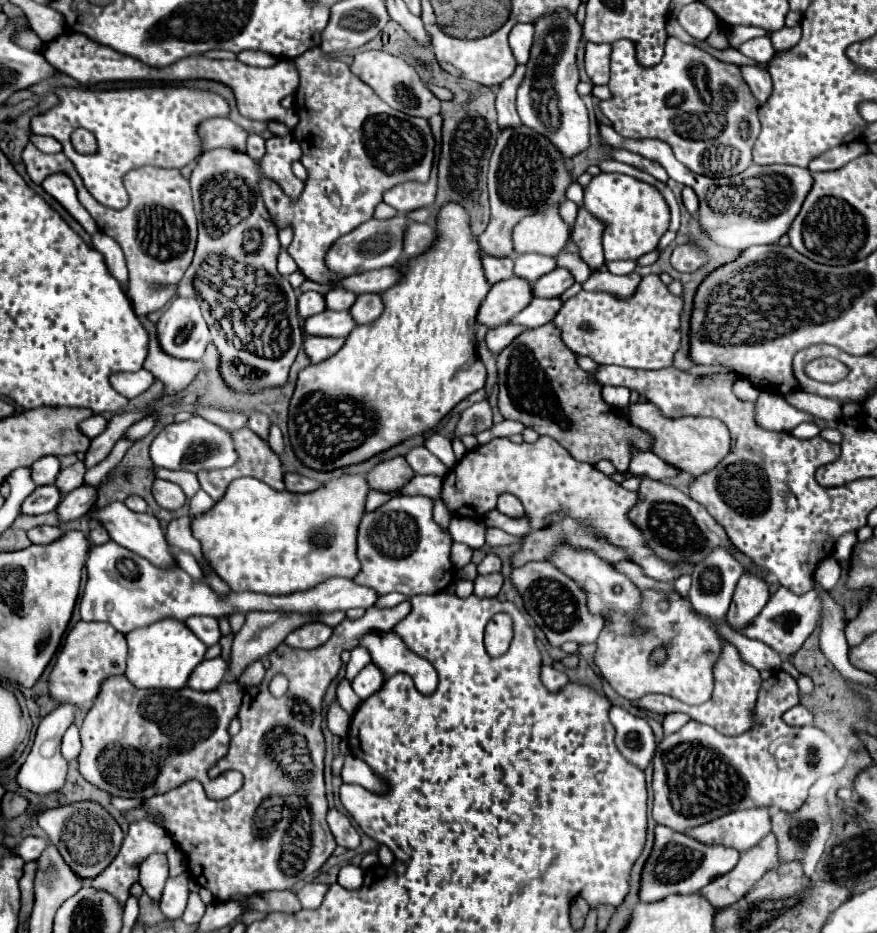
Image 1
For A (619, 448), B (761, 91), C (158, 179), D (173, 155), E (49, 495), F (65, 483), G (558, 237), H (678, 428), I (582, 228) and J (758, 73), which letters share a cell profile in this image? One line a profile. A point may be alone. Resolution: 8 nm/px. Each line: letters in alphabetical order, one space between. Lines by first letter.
A
B J
C
D
E
F
G
H
I

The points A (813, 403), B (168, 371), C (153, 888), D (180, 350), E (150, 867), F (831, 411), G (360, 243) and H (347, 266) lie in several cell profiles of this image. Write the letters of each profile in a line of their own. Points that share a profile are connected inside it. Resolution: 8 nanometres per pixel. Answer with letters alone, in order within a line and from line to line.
A F
B
C E
D
G H

